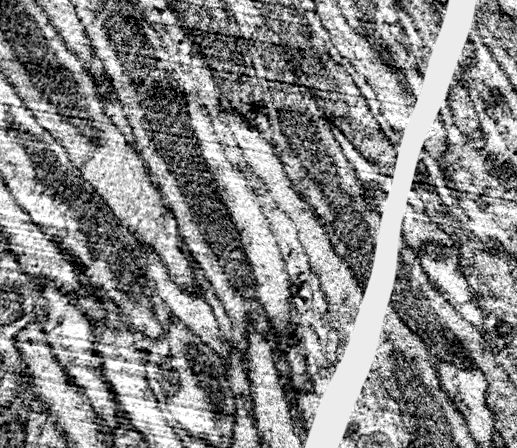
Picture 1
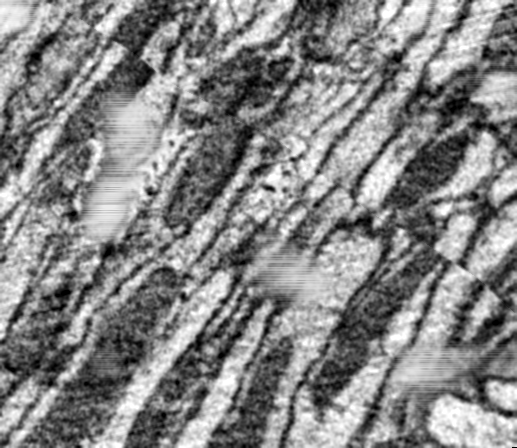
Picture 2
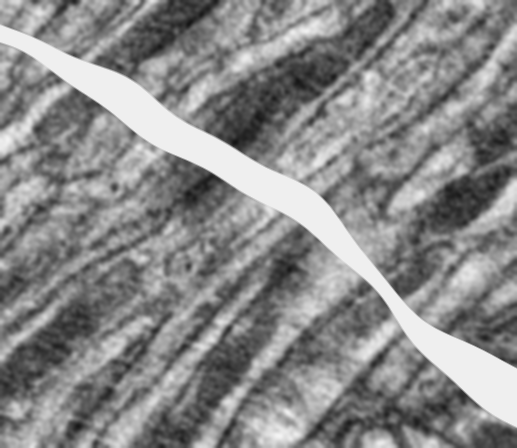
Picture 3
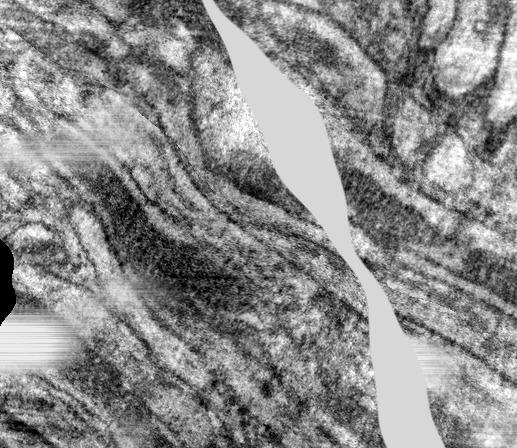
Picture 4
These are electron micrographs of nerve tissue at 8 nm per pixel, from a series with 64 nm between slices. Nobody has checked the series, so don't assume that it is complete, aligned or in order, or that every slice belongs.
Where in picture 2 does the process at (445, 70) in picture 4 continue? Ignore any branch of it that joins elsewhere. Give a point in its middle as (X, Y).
(460, 425)

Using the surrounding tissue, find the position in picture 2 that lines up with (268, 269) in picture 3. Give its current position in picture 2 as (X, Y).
(296, 253)

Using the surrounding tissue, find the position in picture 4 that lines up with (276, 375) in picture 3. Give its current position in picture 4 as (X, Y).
(403, 169)

